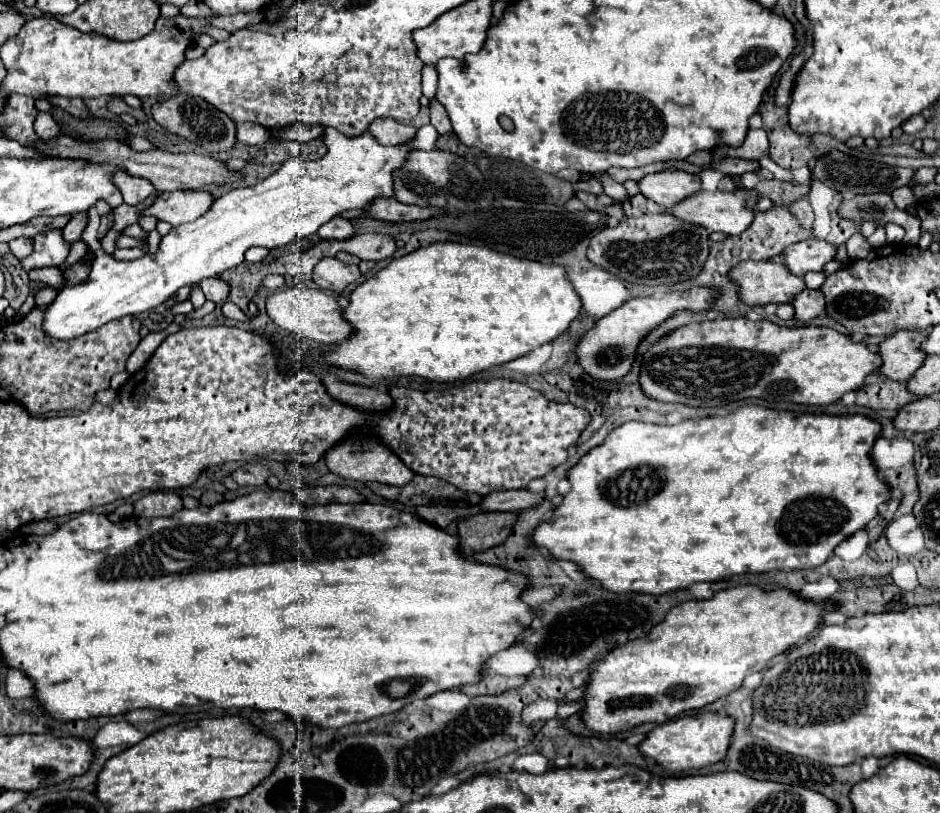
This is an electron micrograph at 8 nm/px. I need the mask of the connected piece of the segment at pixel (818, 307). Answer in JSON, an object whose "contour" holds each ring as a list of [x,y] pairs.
{"contour":[[[805,288],[805,292],[799,292],[791,302],[795,308],[795,320],[807,322],[807,320],[817,318],[825,310],[823,302],[825,302],[825,298],[821,296],[819,290],[807,290]]]}

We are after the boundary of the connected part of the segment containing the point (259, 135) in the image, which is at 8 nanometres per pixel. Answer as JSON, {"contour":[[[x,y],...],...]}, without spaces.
{"contour":[[[237,122],[237,142],[247,144],[247,146],[259,146],[259,144],[265,144],[269,138],[271,138],[271,132],[267,128],[259,124],[249,124],[249,122],[239,124]]]}

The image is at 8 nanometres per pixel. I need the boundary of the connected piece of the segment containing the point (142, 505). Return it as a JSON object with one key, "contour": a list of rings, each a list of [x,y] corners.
{"contour":[[[151,492],[134,504],[133,515],[147,519],[173,516],[181,508],[183,508],[183,502],[177,492]]]}

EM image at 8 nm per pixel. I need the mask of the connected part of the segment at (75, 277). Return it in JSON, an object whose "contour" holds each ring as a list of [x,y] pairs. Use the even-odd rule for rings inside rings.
{"contour":[[[77,262],[77,264],[73,264],[67,272],[65,272],[65,284],[77,284],[77,282],[81,282],[81,280],[85,280],[85,276],[89,274],[89,266],[85,266],[85,264],[81,264],[81,262]]]}

